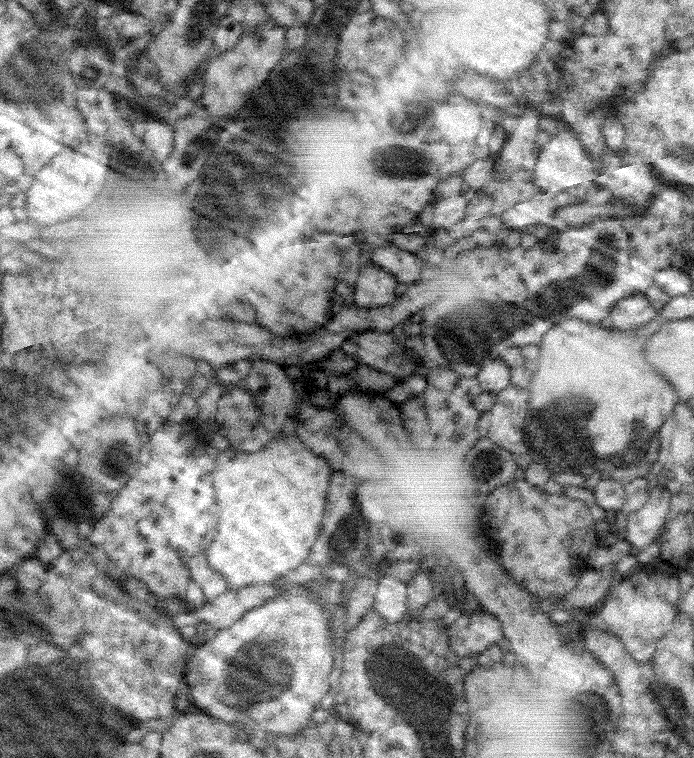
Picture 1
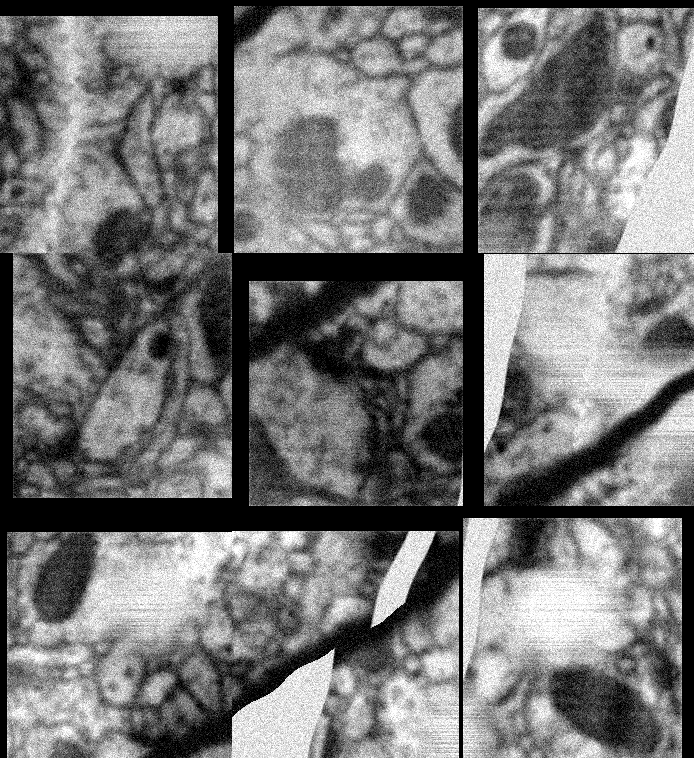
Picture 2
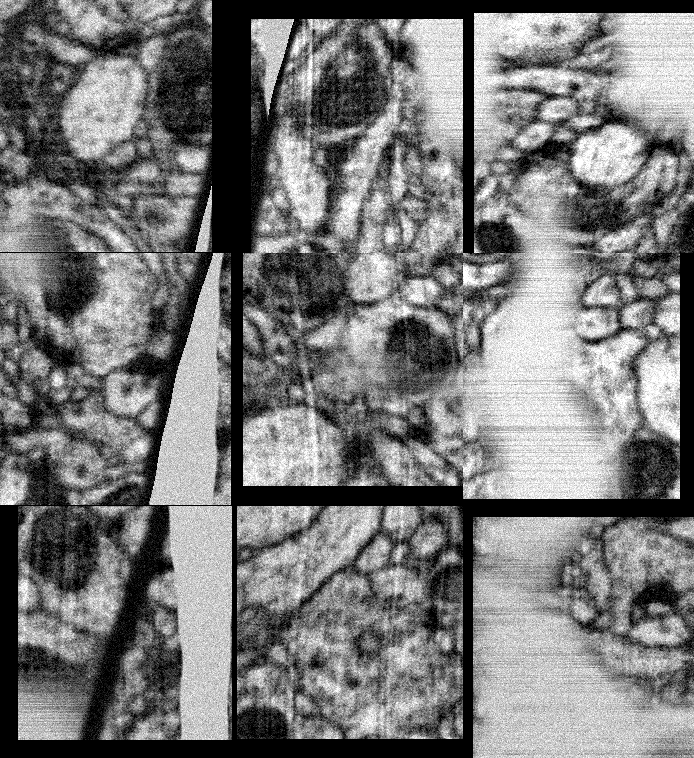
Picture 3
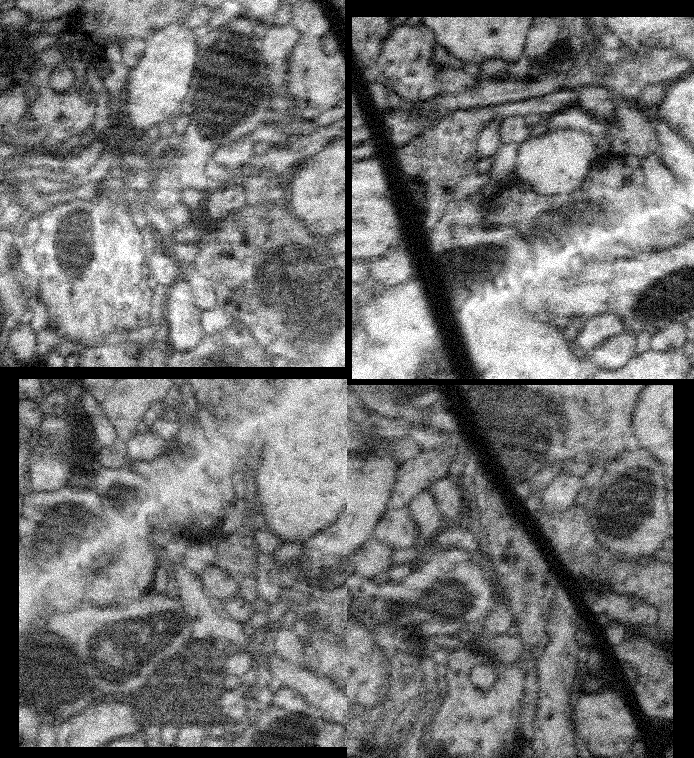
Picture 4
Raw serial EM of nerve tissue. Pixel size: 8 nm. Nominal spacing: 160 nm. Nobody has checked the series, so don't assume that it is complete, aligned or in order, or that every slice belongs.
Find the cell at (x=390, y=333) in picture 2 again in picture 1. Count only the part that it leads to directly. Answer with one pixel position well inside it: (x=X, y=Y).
(x=213, y=583)

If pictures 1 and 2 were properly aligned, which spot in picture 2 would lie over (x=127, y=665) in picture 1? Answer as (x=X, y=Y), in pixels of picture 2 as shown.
(x=305, y=439)

